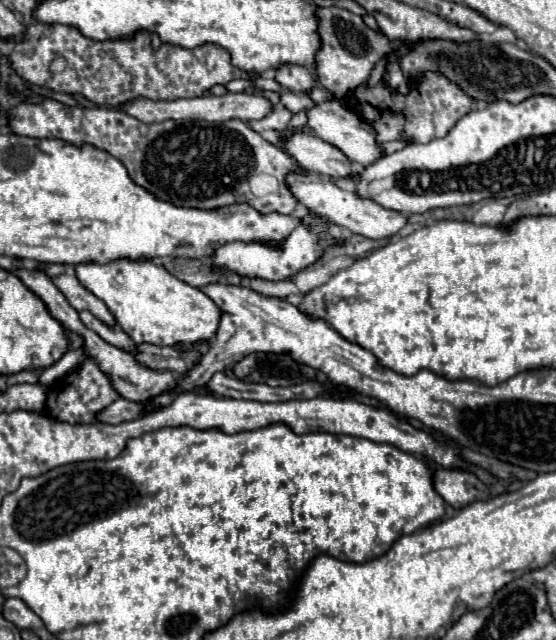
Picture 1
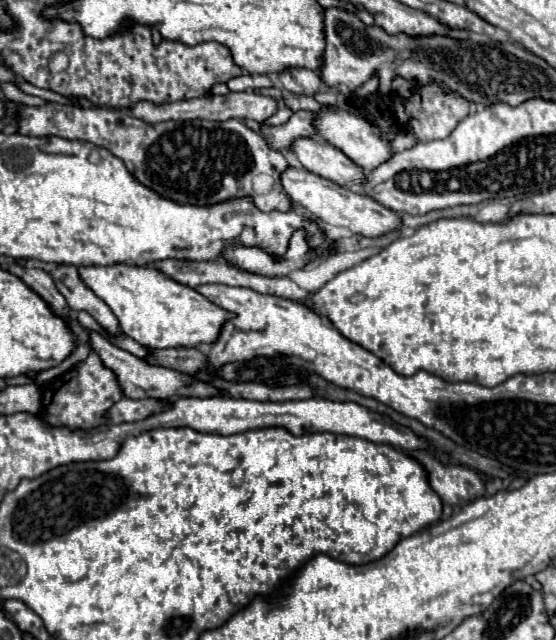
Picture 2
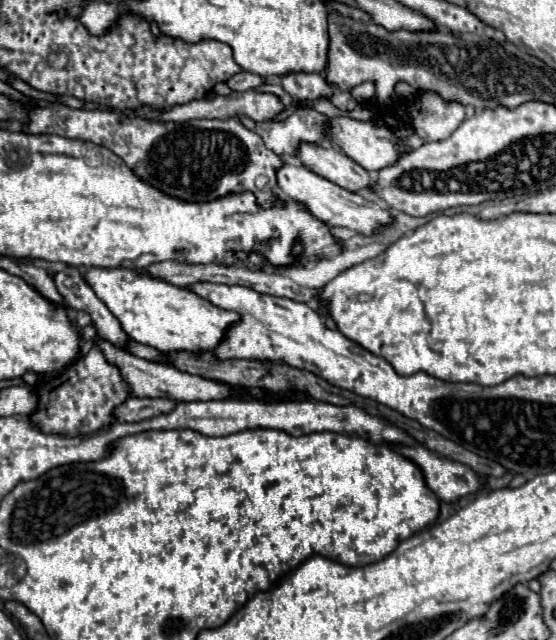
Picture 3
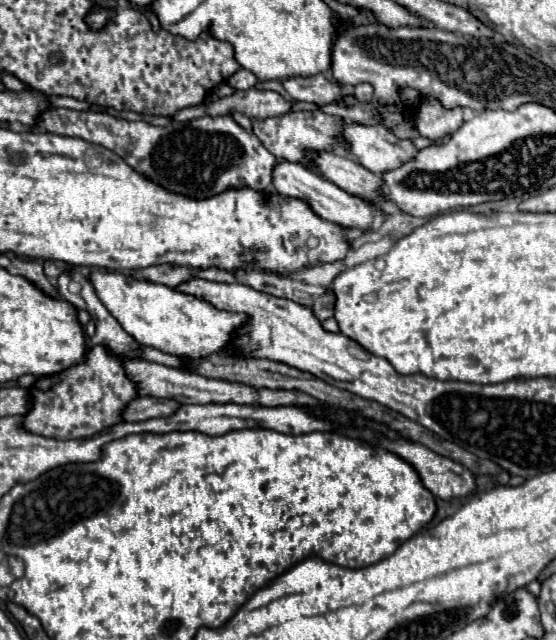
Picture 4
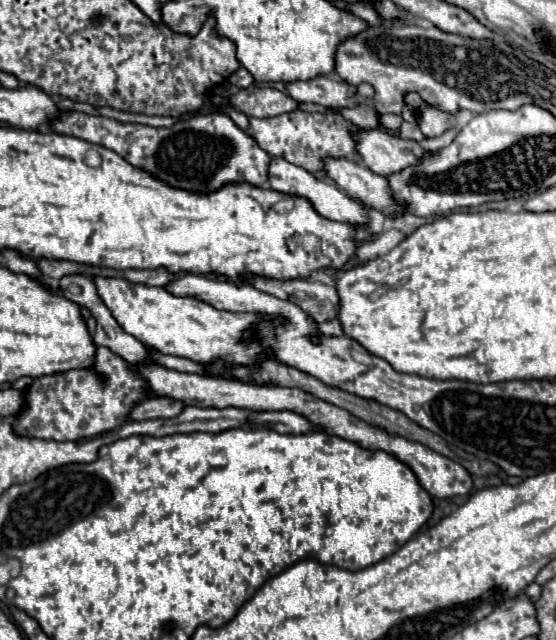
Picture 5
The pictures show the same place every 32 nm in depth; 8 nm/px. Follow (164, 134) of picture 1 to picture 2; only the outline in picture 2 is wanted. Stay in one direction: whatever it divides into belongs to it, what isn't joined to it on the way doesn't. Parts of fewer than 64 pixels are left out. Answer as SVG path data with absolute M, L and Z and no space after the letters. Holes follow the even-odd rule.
M46 102L44 106L20 106L16 114L16 130L24 136L60 136L64 140L92 142L106 148L126 164L128 172L140 184L178 204L212 206L250 196L254 198L256 208L262 212L288 212L294 208L294 202L284 194L284 190L252 196L254 192L250 180L256 174L282 174L288 168L288 162L282 152L268 148L268 142L258 132L250 130L242 120L236 118L226 122L170 120L146 124L124 110L80 108Z

